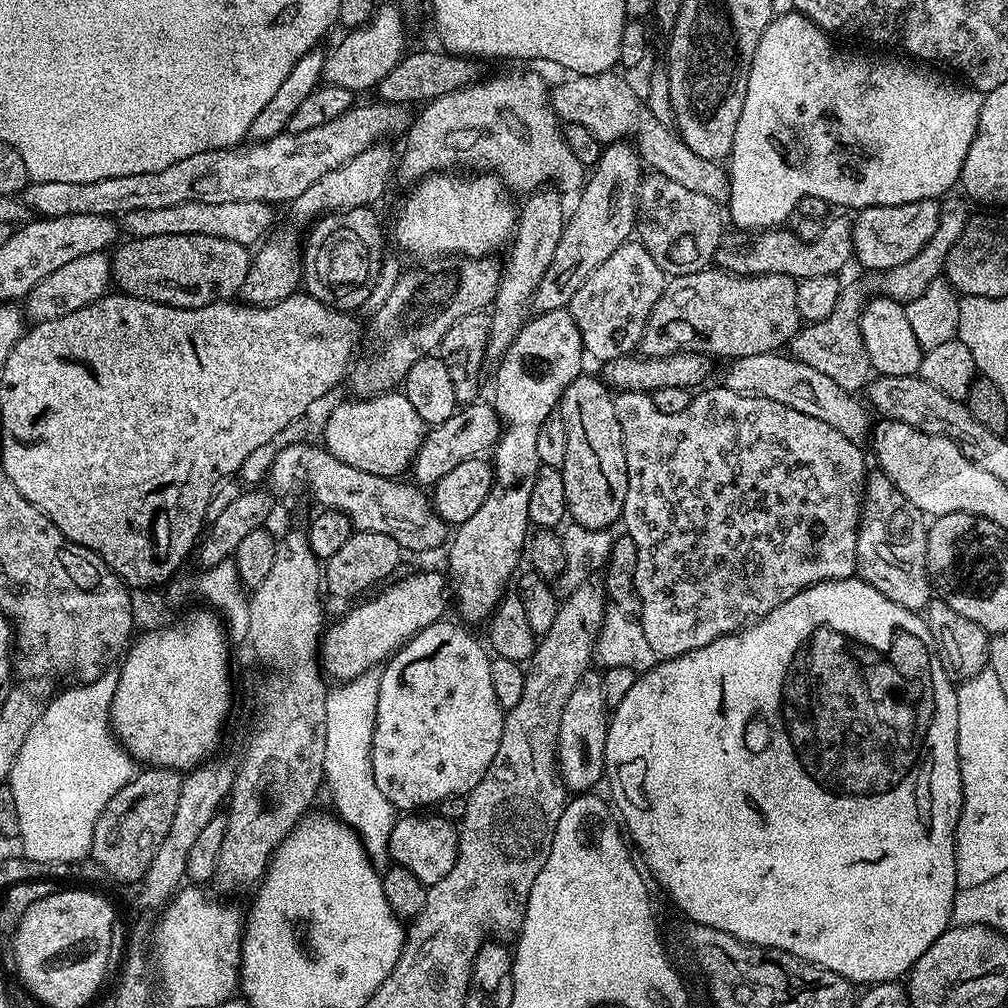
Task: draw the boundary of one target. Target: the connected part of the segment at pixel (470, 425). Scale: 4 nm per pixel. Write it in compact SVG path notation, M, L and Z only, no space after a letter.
M473 402L463 405L454 415L446 418L446 422L429 427L425 431L424 441L418 454L412 459L410 469L411 479L417 485L435 485L436 481L450 474L450 470L454 470L458 462L483 457L489 450L495 449L496 440L502 431L502 421L491 403L480 403Z

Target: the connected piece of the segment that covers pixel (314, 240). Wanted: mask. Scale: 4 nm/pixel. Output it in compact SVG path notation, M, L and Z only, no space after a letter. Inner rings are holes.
M372 206L346 208L329 212L311 225L312 237L302 244L302 284L307 295L346 313L362 307L371 298L384 264L384 232L376 210Z

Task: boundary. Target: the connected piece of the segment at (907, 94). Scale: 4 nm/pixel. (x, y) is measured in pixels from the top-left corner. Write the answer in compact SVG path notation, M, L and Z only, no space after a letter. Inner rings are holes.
M788 10L785 16L777 15L773 20L768 23L766 30L762 34L762 38L758 42L758 50L754 50L754 58L752 59L752 65L750 66L750 74L748 75L748 81L746 82L746 102L742 102L742 118L738 118L738 126L734 130L734 142L732 143L732 154L726 164L726 171L728 174L728 199L726 201L726 212L732 220L736 223L735 227L740 230L767 230L769 228L778 228L787 225L788 219L793 219L794 213L799 206L799 200L806 198L807 195L811 197L817 197L825 199L829 206L838 207L840 210L848 210L844 208L852 208L851 210L859 210L861 208L869 208L870 206L898 206L899 204L905 204L906 202L918 202L919 200L936 200L940 198L943 192L948 192L953 187L957 187L960 171L962 166L966 162L966 154L970 150L970 146L974 142L976 137L976 131L978 130L978 118L980 117L980 111L984 105L984 96L977 92L975 88L969 86L967 83L959 82L955 84L952 80L947 80L944 76L939 76L936 72L931 72L931 67L921 67L919 63L909 62L904 60L887 60L884 56L855 56L852 52L839 52L838 49L832 48L829 33L825 32L823 28L820 28L812 20L809 20L807 16L801 16L799 12L795 10Z

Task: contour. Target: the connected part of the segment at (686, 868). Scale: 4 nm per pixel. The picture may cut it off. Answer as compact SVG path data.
M859 578L847 580L824 580L821 584L812 584L806 590L794 594L786 602L774 606L770 614L761 616L738 632L731 632L714 642L710 646L702 646L698 650L690 650L681 656L664 658L655 668L643 673L634 682L626 698L618 702L618 706L611 709L606 734L606 754L604 755L604 774L606 785L612 791L611 803L630 837L631 843L640 847L644 855L643 867L650 873L651 879L661 884L668 891L673 902L681 908L693 924L710 926L714 930L722 930L741 940L744 944L757 944L760 948L777 948L783 952L794 954L798 958L810 961L811 964L822 966L826 970L834 970L852 981L856 986L871 986L899 981L907 977L908 971L934 946L936 939L952 924L952 903L956 893L956 827L962 810L962 774L960 773L960 759L958 758L958 698L957 685L944 673L940 655L936 652L936 643L928 629L927 619L921 613L911 612L898 602L890 602L886 594L874 590Z

